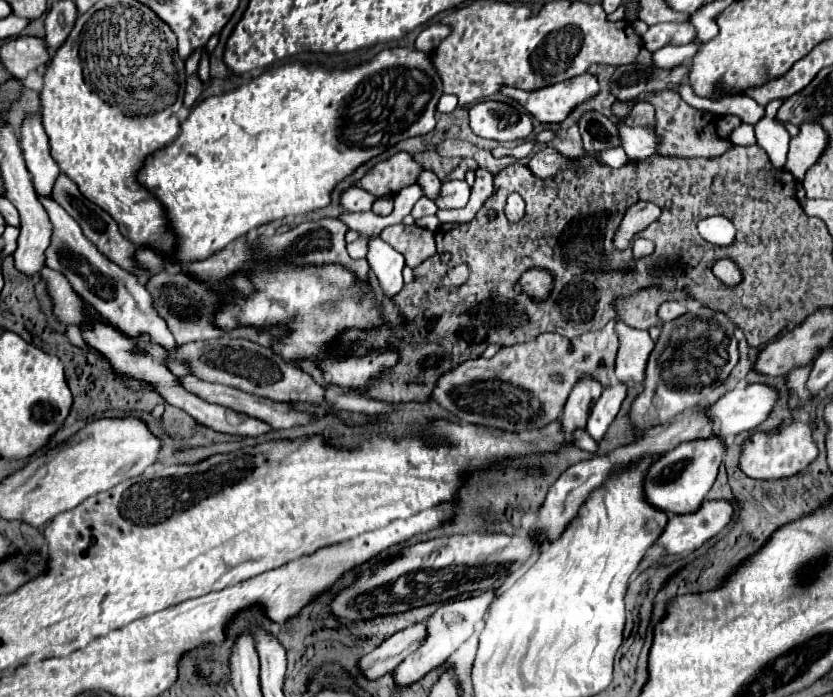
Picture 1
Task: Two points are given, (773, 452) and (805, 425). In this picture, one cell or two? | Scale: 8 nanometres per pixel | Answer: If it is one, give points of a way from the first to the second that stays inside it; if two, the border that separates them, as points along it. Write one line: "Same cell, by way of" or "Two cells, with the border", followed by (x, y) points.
Same cell, by way of (780, 456), (790, 445)

